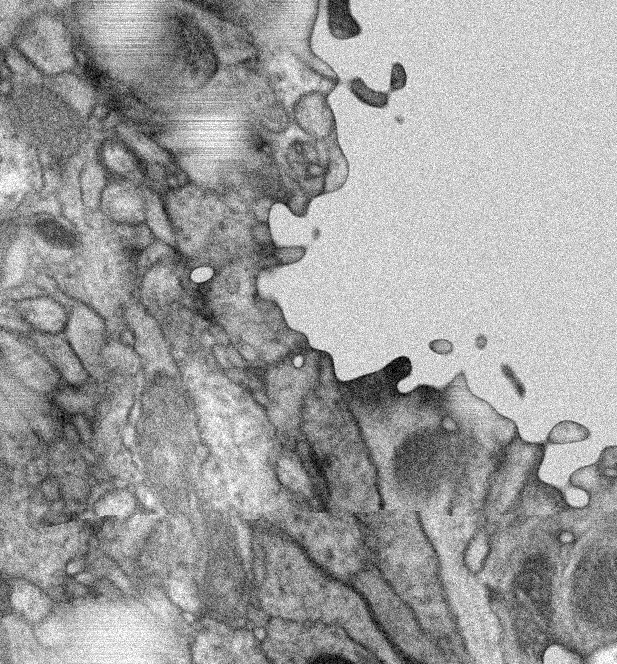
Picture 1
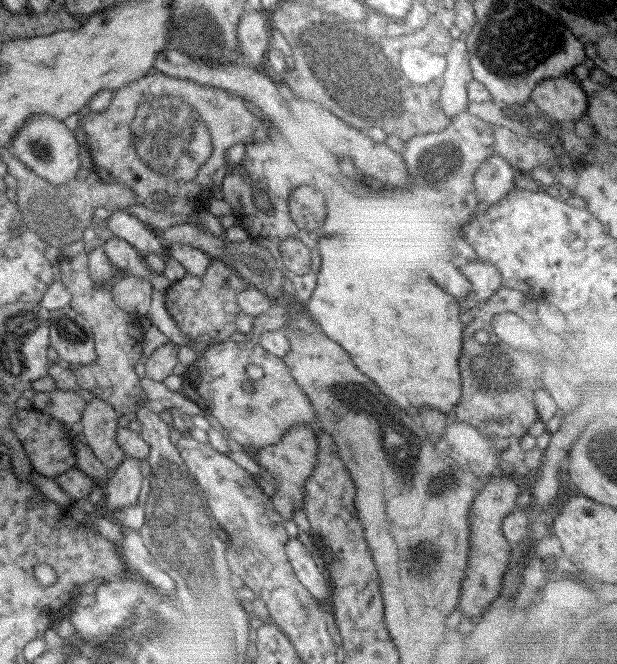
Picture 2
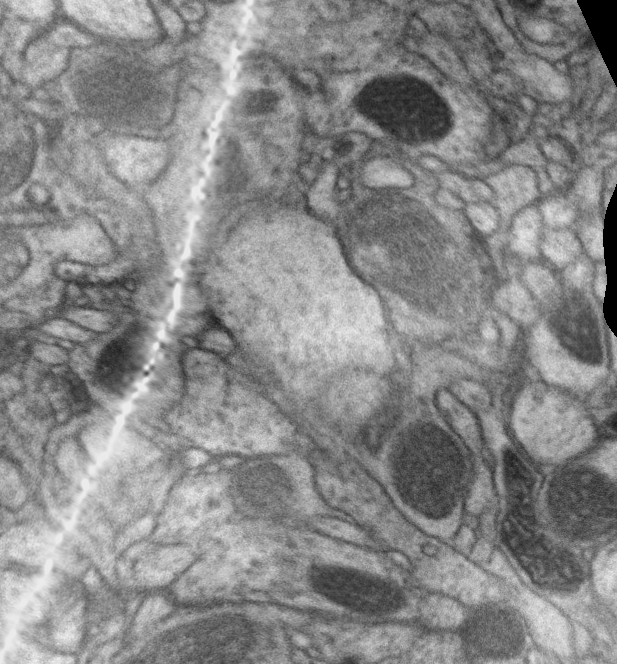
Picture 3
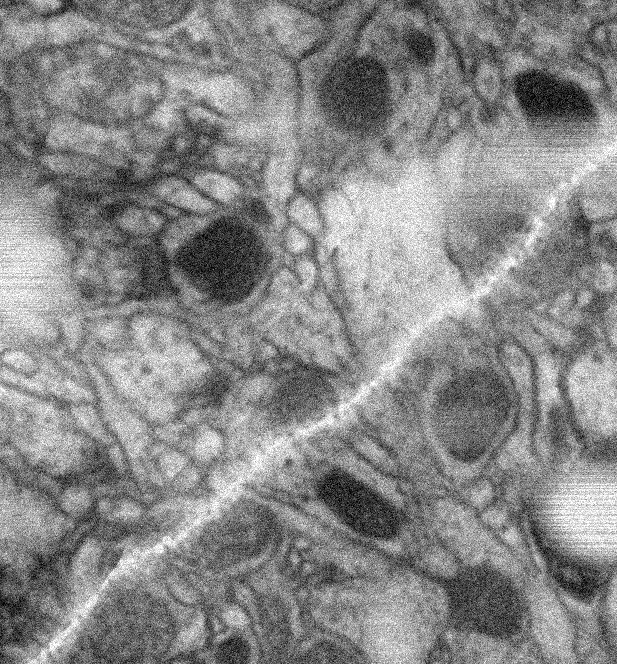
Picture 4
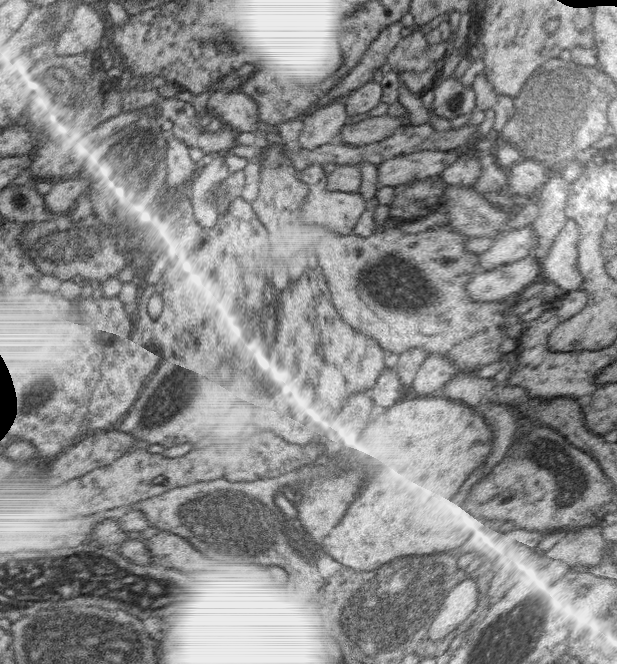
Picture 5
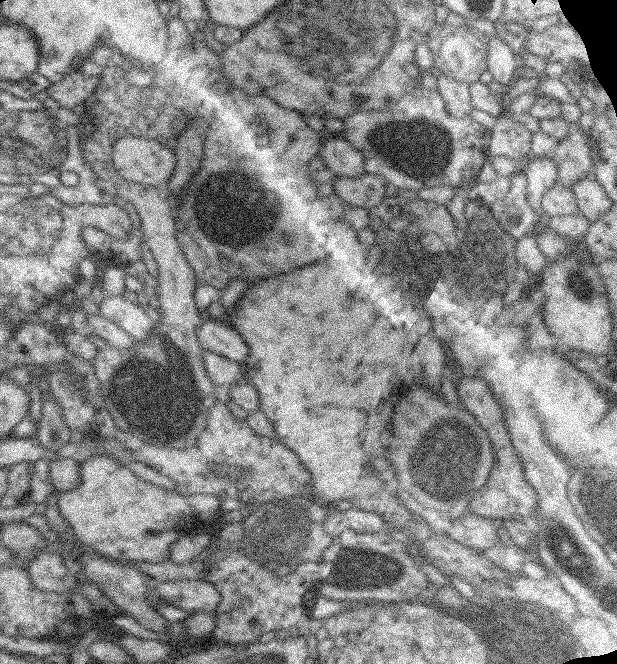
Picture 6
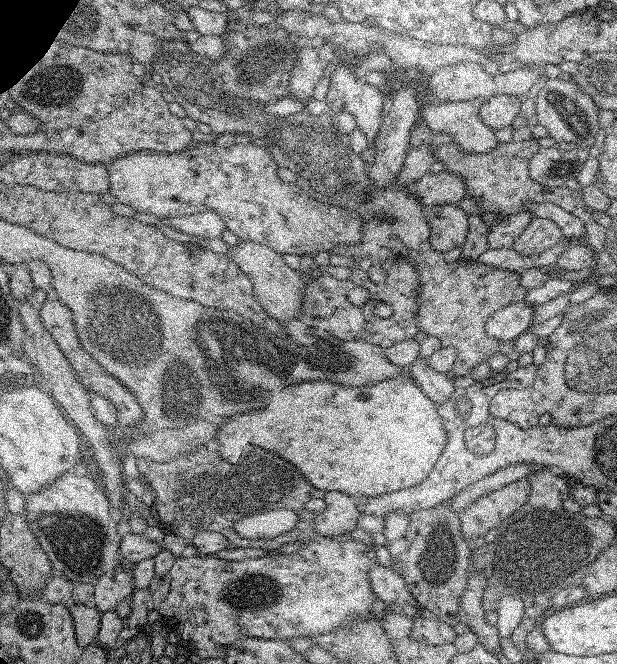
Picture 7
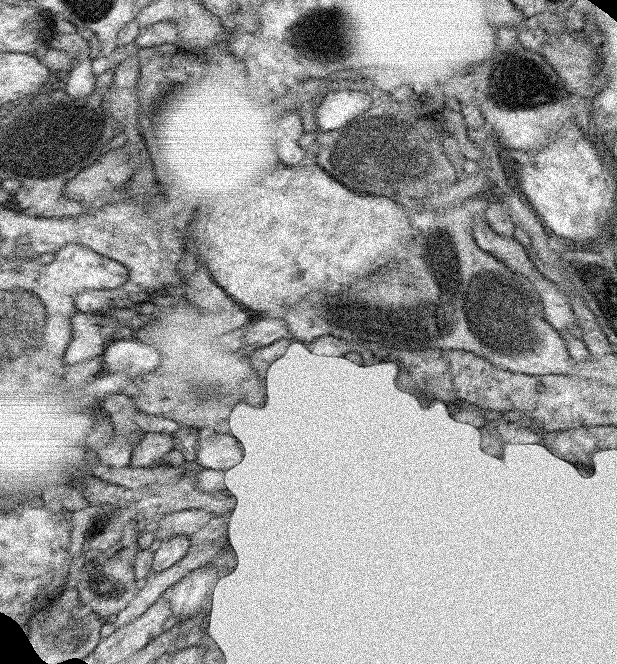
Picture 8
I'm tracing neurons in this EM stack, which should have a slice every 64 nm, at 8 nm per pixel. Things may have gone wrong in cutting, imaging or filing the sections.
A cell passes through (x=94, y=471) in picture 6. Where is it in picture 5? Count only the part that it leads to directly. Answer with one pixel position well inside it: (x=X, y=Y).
(x=339, y=211)

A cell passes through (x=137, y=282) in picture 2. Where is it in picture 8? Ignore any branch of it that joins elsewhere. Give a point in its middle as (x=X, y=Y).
(x=116, y=453)

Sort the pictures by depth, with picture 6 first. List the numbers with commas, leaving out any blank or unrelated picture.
6, 4, 3, 5, 8, 7, 1, 2

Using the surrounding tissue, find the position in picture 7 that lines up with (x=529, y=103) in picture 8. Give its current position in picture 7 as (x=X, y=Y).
(x=62, y=516)

